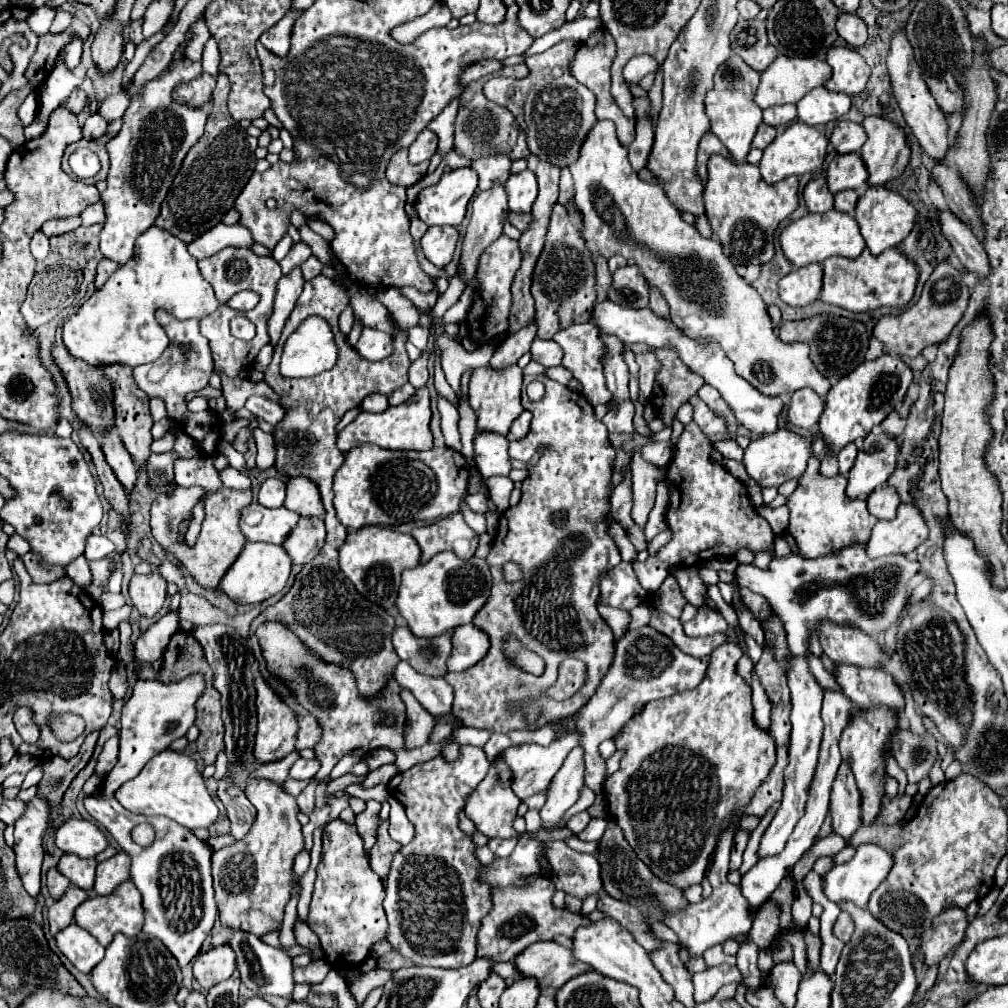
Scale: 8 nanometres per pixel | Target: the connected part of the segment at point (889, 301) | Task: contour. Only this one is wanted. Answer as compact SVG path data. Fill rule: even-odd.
M868 248L858 256L858 260L848 260L848 258L828 258L824 264L824 282L822 282L822 292L820 300L850 312L868 312L876 308L904 308L916 288L918 280L918 270L916 264L910 262L904 254L900 254L896 248L886 250L878 256L872 256Z

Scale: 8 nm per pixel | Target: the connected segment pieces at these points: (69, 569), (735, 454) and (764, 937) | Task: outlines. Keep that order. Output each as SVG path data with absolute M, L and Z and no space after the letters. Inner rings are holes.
M80 556L78 560L66 566L66 576L72 578L80 588L88 588L92 584L92 574L90 574L90 568L84 556Z
M716 440L716 442L712 442L712 446L714 446L724 458L734 458L734 460L742 462L744 450L742 450L734 440Z
M768 900L766 906L756 910L756 918L752 924L752 930L748 932L748 938L760 946L760 950L764 950L766 946L772 946L774 940L778 938L778 902ZM754 934L754 936L752 936Z

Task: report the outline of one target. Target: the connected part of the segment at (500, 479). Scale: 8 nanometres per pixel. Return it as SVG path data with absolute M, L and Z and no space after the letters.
M493 476L488 479L488 490L490 490L490 500L498 508L498 512L508 510L508 498L514 488L514 482L508 476Z

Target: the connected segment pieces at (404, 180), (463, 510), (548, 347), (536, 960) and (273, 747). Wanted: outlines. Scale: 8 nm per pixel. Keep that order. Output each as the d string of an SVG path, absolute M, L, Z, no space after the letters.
M406 148L398 150L390 158L388 168L386 168L386 178L392 184L406 186L406 188L416 184L420 178L424 178L424 174L426 174L426 164L410 164L408 162L408 149Z
M466 493L462 497L462 506L460 506L460 514L464 516L464 520L466 520L466 524L476 532L476 534L484 534L486 532L486 518L482 516L482 514L478 514L478 512L474 512L474 510L470 510L470 508L466 508L466 497L468 493Z
M536 338L532 342L530 356L532 356L532 360L544 364L546 368L548 366L558 366L560 360L562 360L562 348L558 348L558 344L554 340L540 340L540 338Z
M538 942L522 950L516 960L516 970L522 978L534 978L540 984L540 990L562 988L570 978L588 972L590 966L574 960L572 950L556 942Z
M256 678L258 732L254 760L260 764L282 760L296 744L296 714L272 692L264 678Z

